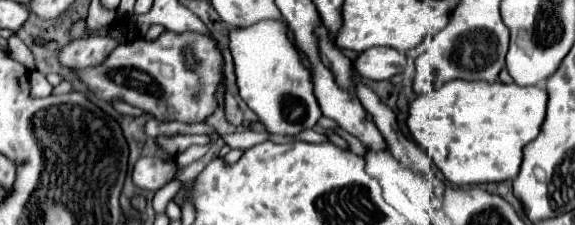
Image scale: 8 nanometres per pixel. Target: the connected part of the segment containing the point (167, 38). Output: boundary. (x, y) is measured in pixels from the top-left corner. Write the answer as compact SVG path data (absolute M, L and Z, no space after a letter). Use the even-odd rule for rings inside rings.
M163 32L157 40L135 40L119 44L101 64L91 68L77 70L79 80L105 102L123 100L131 106L145 110L157 120L179 120L185 124L203 122L209 114L215 112L215 92L221 82L223 56L215 40L199 36L193 32L175 34ZM191 46L193 54L199 58L199 66L189 70L181 58L181 48Z

